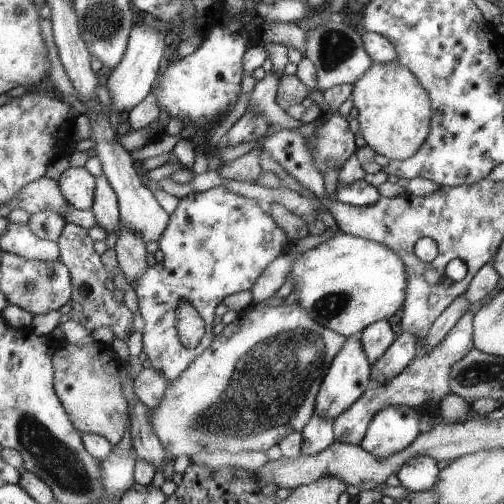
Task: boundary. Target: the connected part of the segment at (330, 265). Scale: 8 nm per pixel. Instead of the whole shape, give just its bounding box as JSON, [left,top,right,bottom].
[290,232,409,338]

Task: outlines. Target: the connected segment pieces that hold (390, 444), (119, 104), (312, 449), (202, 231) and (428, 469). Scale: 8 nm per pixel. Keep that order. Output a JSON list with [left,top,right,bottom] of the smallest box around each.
[[360,405,419,460],[107,21,166,117],[302,414,336,456],[131,185,294,384],[398,456,439,492]]

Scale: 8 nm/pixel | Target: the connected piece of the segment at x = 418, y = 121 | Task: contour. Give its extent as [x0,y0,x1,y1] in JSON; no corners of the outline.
[351,59,434,162]

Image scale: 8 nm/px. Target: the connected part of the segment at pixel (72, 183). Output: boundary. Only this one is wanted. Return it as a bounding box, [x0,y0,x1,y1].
[60,167,98,210]

